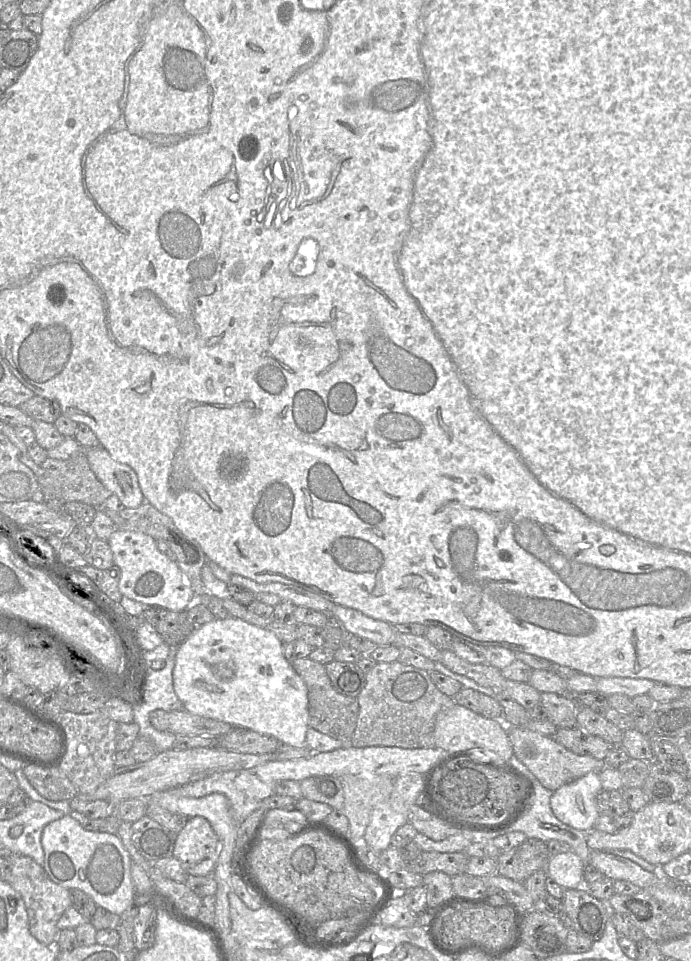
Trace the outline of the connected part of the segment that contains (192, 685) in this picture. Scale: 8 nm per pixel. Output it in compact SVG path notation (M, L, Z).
M236 617L214 619L198 626L177 648L173 669L173 688L182 702L182 709L198 716L222 721L273 736L281 744L307 747L309 701L303 679L283 654L283 643L268 630Z

